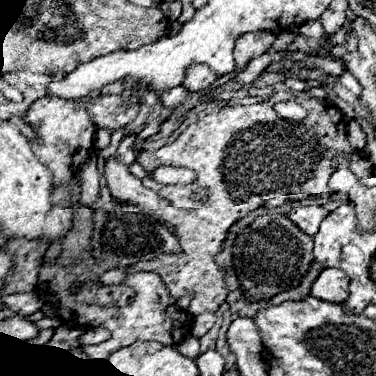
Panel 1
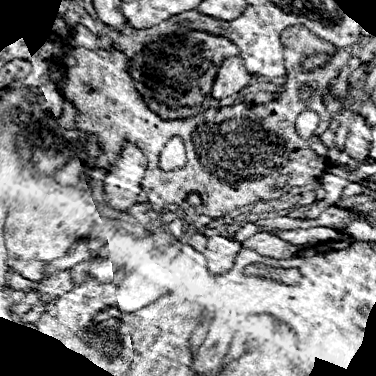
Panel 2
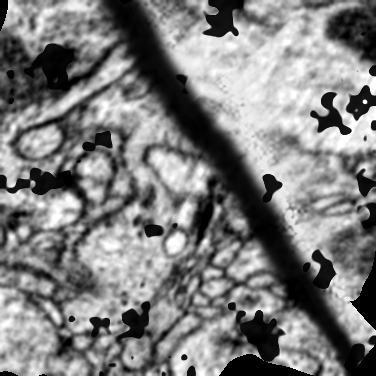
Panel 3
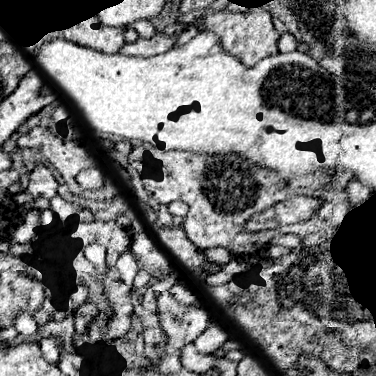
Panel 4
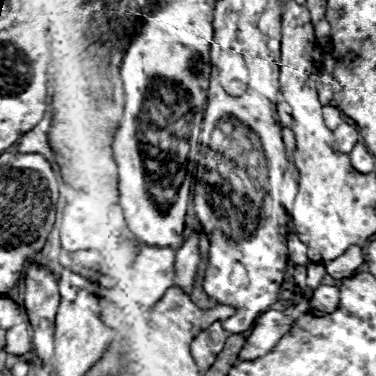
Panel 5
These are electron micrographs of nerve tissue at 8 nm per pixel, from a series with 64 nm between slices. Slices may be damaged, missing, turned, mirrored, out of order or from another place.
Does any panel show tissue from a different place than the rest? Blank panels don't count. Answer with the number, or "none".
5

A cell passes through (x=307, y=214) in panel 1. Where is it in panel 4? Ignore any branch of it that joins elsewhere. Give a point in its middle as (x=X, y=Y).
(x=42, y=182)

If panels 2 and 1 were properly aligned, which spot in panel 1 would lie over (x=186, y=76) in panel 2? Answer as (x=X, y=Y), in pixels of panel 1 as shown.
(x=273, y=245)

